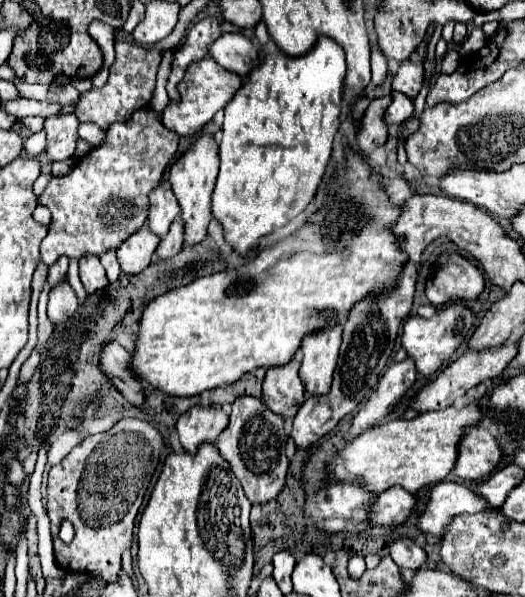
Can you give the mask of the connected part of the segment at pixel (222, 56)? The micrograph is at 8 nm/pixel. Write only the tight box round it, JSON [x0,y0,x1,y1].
[209,33,259,77]

